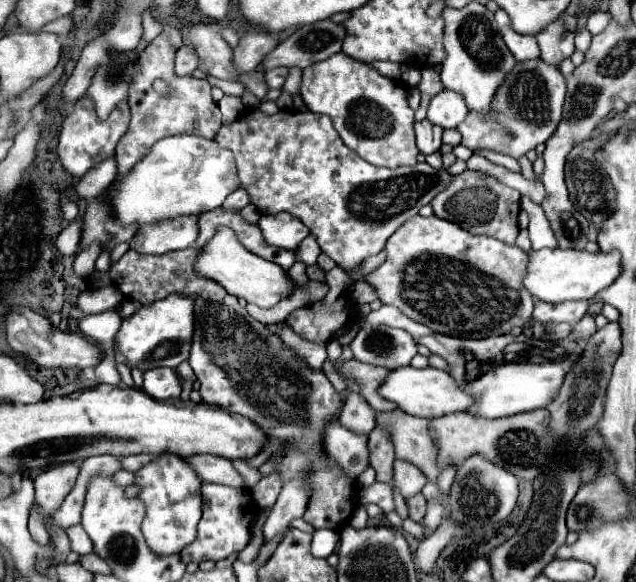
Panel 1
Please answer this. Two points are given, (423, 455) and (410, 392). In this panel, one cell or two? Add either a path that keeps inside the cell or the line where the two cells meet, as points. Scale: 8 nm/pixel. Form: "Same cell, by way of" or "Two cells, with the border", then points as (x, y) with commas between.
Two cells, with the border (397, 409), (402, 410), (402, 412), (405, 412), (410, 416), (425, 418), (429, 421)

